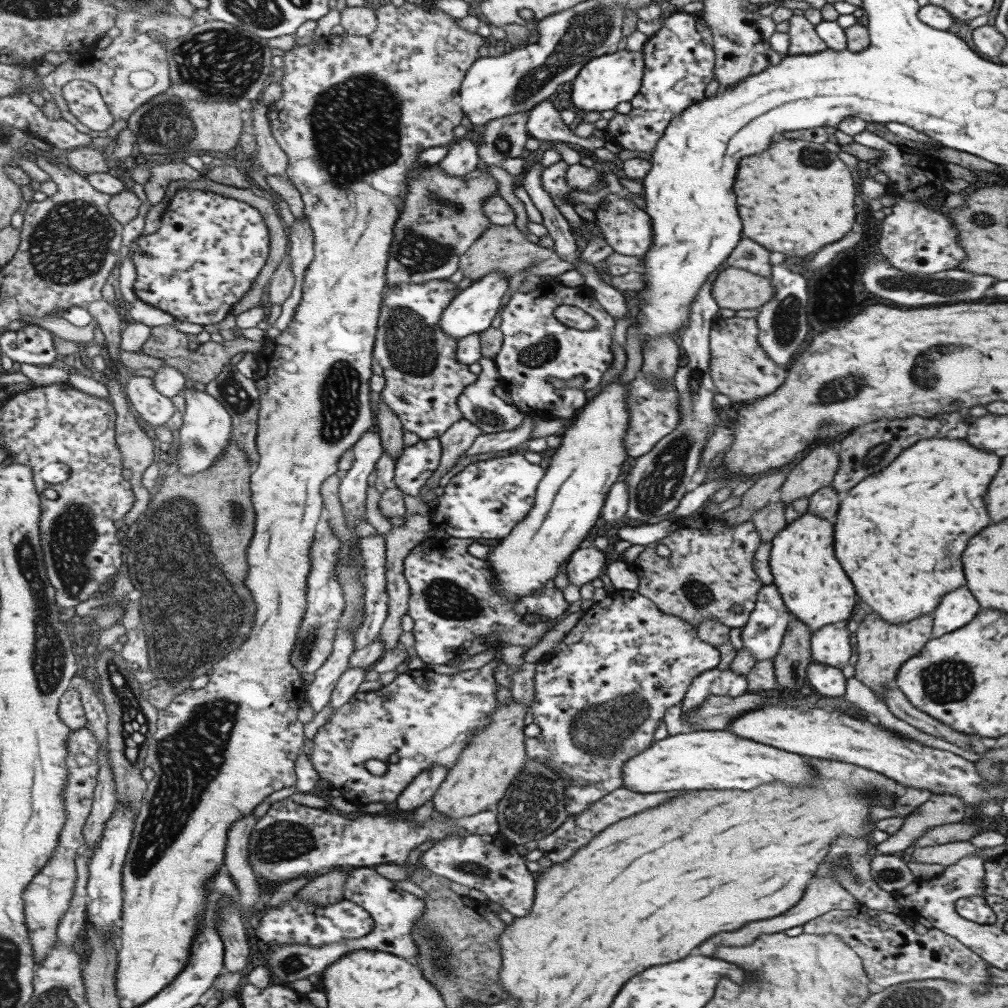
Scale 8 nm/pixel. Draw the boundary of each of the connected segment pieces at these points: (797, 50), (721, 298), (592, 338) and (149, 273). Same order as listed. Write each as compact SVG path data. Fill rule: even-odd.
M803 16L788 19L787 55L813 54L826 49L826 44L817 36L814 26Z
M725 266L712 282L710 293L719 308L738 311L760 308L772 297L773 289L768 278Z
M549 279L530 292L515 292L504 301L496 325L502 332L502 345L493 358L498 376L497 385L509 394L510 404L527 417L569 418L573 411L584 405L585 390L596 388L603 372L613 362L609 350L613 332L612 316L601 308L584 285L571 288ZM560 304L581 308L597 322L597 327L581 331L559 323L552 312ZM577 376L585 379L581 388L556 390L547 383L549 377L567 381Z
M182 188L168 200L163 214L159 217L156 229L151 234L136 238L136 246L138 246L139 253L133 253L130 256L132 258L130 260L131 264L133 264L135 269L135 280L133 281L135 296L137 299L157 307L163 312L167 312L167 314L170 314L174 319L181 320L181 322L191 322L191 324L200 324L201 326L217 324L227 314L230 314L231 306L249 290L249 286L253 284L253 280L259 274L259 270L263 268L263 264L267 260L267 252L269 252L268 242L269 232L257 209L247 205L245 202L229 199L210 191Z

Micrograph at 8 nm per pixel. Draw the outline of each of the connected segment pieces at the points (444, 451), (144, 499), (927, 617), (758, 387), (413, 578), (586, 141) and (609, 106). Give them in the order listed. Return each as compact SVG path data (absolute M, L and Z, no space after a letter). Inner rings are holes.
M459 420L454 424L451 424L441 436L438 436L441 446L441 458L439 466L434 470L434 473L426 480L427 488L431 492L439 490L439 479L449 471L455 460L459 458L460 454L471 446L471 443L475 440L476 436L479 436L482 432L473 426L471 422L467 420Z
M117 371L111 372L111 378L107 379L106 387L112 397L111 402L116 408L118 415L116 422L116 434L119 445L119 454L121 455L121 466L123 466L125 470L130 470L131 475L128 481L131 482L131 490L133 490L133 494L135 494L133 510L129 510L129 512L127 512L127 516L123 518L124 524L130 526L131 524L134 524L135 520L142 517L143 512L147 510L148 504L151 501L152 491L147 491L142 486L140 478L143 470L155 461L155 452L153 452L153 442L151 441L151 438L149 438L149 436L147 436L147 434L141 429L141 426L137 423L137 416L135 416L134 410L131 408L131 405L127 404L125 401L123 386L119 384L119 380L117 380L117 378L114 378L114 376L117 376L119 373L120 372Z
M927 613L909 622L891 624L880 619L878 614L866 614L858 622L859 627L856 630L857 660L853 677L868 686L869 690L882 700L882 692L887 687L894 686L897 669L932 638L932 619L932 615Z
M733 315L729 318L716 318L708 332L709 377L716 392L725 394L731 402L752 402L756 398L771 394L779 388L787 376L785 367L775 365L763 348L756 342L756 320Z
M449 537L442 540L423 540L414 546L403 559L403 574L407 581L410 593L406 613L412 618L414 638L413 648L421 662L427 664L445 664L461 650L465 640L473 640L479 636L497 635L498 646L534 646L543 635L552 628L555 618L559 618L568 608L561 591L547 581L542 587L535 589L529 596L517 597L508 601L502 597L492 585L494 574L485 560L477 559L467 553L467 546L475 542L472 538ZM525 613L535 613L541 620L534 625L525 626L521 617Z
M547 99L538 102L528 111L526 132L539 141L557 141L583 150L592 155L595 149L604 146L604 141L589 135L586 138L573 135L569 127L559 118L559 109Z
M619 47L613 54L591 58L584 64L571 81L570 100L575 108L586 112L613 110L619 102L629 102L640 87L643 74L641 51L627 51Z

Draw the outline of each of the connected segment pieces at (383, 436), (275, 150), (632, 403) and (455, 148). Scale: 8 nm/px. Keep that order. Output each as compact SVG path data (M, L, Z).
M378 401L377 411L373 411L374 425L380 436L382 452L392 456L395 461L402 453L404 443L402 442L403 427L399 419L393 415L393 411L382 401Z
M255 101L255 106L250 111L253 137L256 142L255 161L267 175L283 176L286 169L286 155L270 133L266 109L261 103Z
M643 373L637 374L633 381L629 383L628 395L626 396L627 410L629 410L629 422L624 432L622 440L623 450L629 459L641 456L652 449L666 434L673 432L681 421L680 398L673 383L661 388L651 386L647 378L643 378Z
M469 139L454 140L447 146L447 155L437 162L437 166L449 176L467 174L478 163L477 147Z

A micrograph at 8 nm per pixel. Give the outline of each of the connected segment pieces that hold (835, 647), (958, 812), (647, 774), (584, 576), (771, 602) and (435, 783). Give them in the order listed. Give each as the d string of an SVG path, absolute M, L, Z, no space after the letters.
M844 623L825 625L822 629L810 633L810 658L841 670L851 656L849 633Z
M932 794L915 809L895 834L889 835L884 842L871 843L872 856L900 855L900 852L909 848L917 836L923 835L930 826L940 824L958 823L965 814L966 804L957 795Z
M691 730L651 741L646 749L624 762L621 787L641 794L672 790L751 790L755 784L781 780L791 786L811 784L813 772L805 758L775 750L750 738L739 738L729 730Z
M592 544L579 546L566 560L568 582L580 587L582 584L597 581L606 568L606 555Z
M775 583L762 585L756 592L753 610L749 613L747 622L740 630L742 646L751 652L756 662L772 660L777 654L783 633L787 630L787 623L790 621L790 616L791 614L789 614L787 607L781 600Z
M431 765L421 770L397 795L394 801L398 811L395 813L413 814L418 806L432 798L433 793L446 777L447 771L443 765Z

